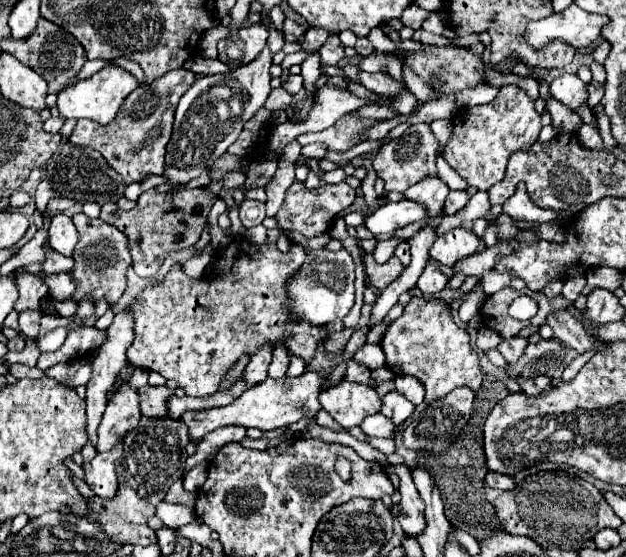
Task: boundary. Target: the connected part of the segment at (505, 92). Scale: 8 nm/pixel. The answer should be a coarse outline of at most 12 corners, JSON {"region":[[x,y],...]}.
{"region":[[503,85],[453,121],[445,159],[467,185],[503,179],[535,141],[533,99]]}

